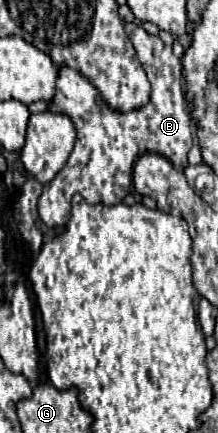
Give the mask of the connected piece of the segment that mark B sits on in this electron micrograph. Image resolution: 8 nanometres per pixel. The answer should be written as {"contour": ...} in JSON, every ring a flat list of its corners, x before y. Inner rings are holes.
{"contour":[[126,23,126,33,136,49,136,57,142,65,142,69,146,71,146,77,152,85,152,93,150,93,150,101,138,109,132,111,118,111,112,109,110,105,106,105,102,101,102,95,98,93,98,89,94,89,94,85,90,85,90,81,86,81,86,77,82,77,82,73,78,73,76,69,70,67,62,67,58,73,58,81,56,81,56,95,52,99,50,111,56,113,66,113,76,129,76,143,74,149,68,157,66,167,52,179,50,185,44,187,40,199,38,199,38,209,40,209,40,219,48,225,48,227,62,227,66,225,66,221,70,219,70,199,74,193,80,193,88,203,102,203,102,205,116,205,122,203,122,199,128,195,130,185,132,185,132,167,134,161,142,155,142,153,158,153,162,157,166,157,170,163,174,163,176,169,184,169,188,167,188,151,192,149,192,125,190,125,190,115,186,111,186,101,184,101,184,91,182,91,182,69,180,69,180,59,172,53,170,47,166,47,162,43,160,37,146,33,140,25,136,23]]}

